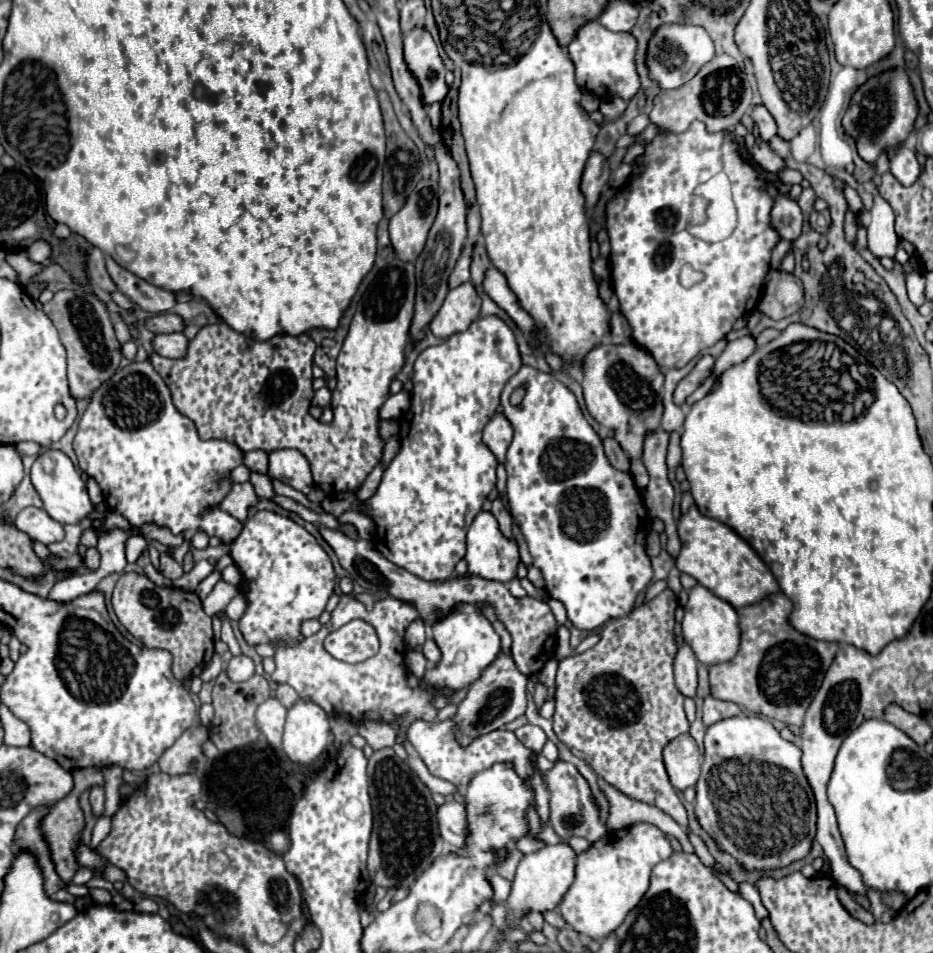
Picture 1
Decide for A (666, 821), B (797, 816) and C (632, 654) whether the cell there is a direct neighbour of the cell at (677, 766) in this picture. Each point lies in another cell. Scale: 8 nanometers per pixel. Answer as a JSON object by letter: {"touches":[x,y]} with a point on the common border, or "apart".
{"A":"apart","B":{"touches":[700,769]},"C":{"touches":[664,764]}}

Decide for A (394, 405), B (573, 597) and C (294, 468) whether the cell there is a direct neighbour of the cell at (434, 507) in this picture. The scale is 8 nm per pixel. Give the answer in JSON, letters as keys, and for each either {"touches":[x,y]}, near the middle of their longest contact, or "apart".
{"A":{"touches":[409,407]},"B":{"touches":[505,384]},"C":"apart"}

